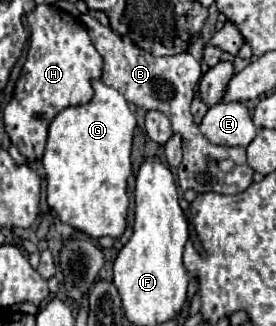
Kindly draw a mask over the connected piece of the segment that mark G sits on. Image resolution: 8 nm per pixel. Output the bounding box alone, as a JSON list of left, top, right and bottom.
[43,79,135,239]

